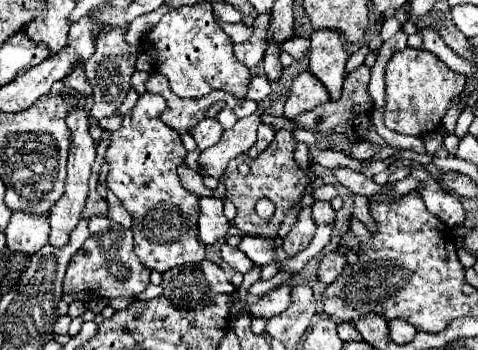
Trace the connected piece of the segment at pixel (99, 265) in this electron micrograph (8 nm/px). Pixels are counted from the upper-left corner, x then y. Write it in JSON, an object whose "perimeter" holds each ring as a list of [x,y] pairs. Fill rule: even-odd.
{"perimeter":[[[93,216],[89,220],[89,238],[71,256],[65,280],[63,280],[63,300],[91,300],[93,298],[117,298],[117,296],[137,296],[149,286],[149,270],[139,264],[133,252],[133,232],[113,222],[107,216]]]}

